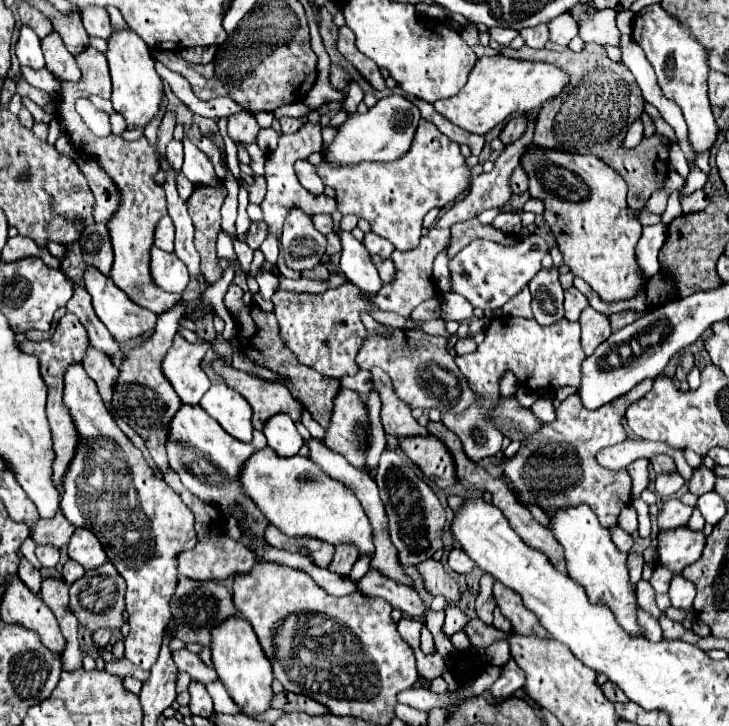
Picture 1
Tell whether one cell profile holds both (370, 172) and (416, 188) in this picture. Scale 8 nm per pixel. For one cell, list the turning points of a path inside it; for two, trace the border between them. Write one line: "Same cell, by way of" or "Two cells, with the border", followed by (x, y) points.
Same cell, by way of (394, 178)

